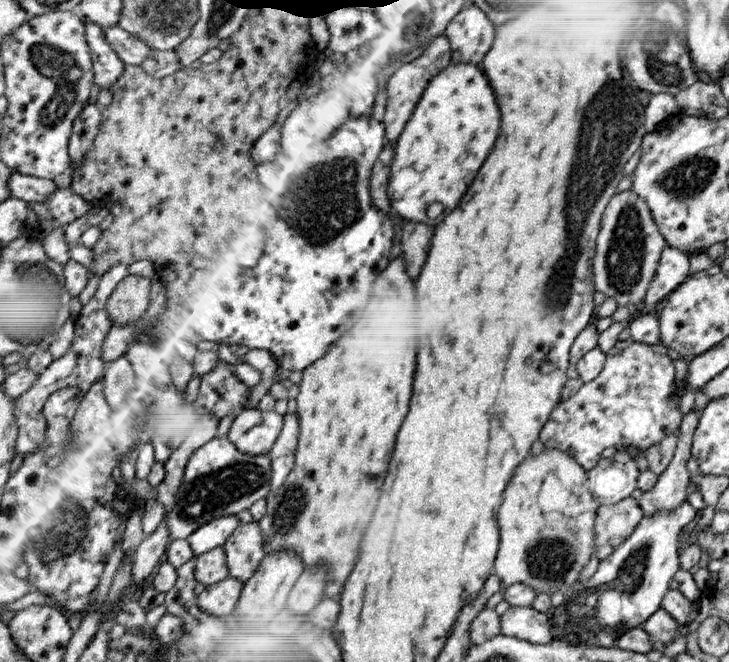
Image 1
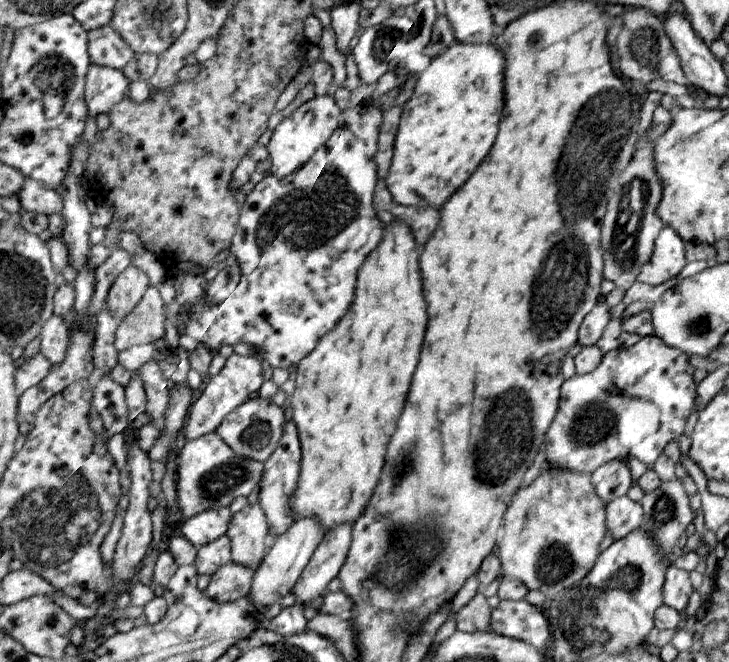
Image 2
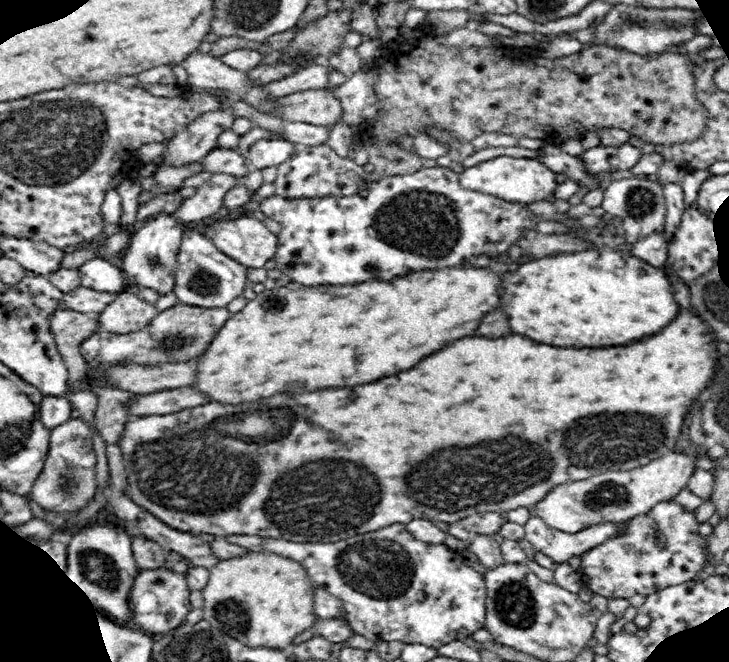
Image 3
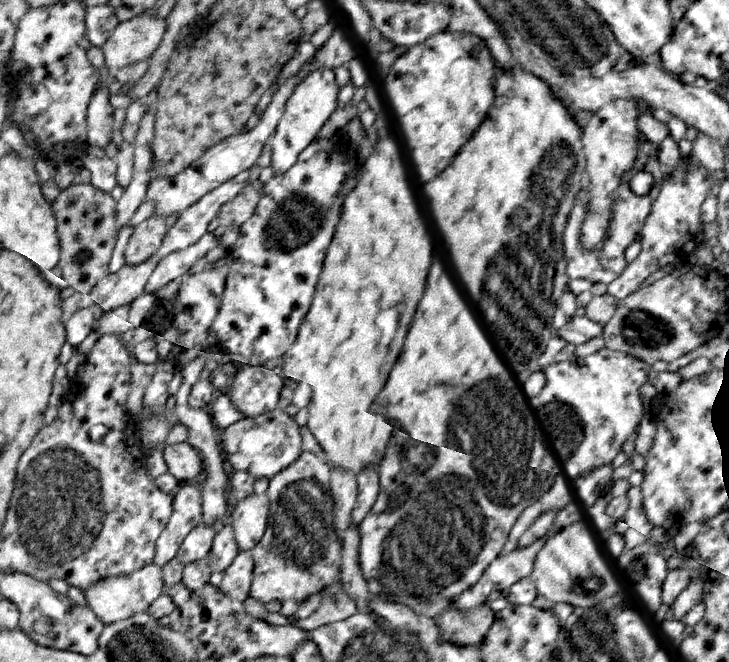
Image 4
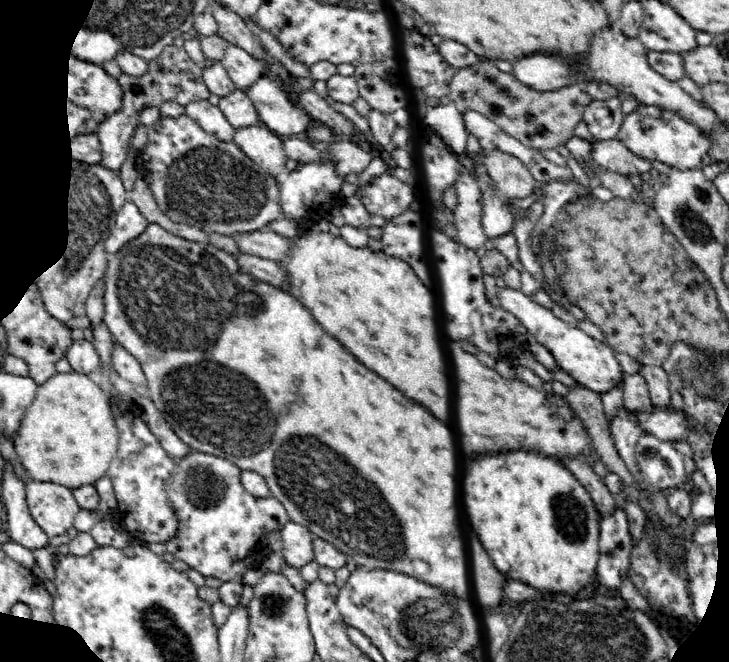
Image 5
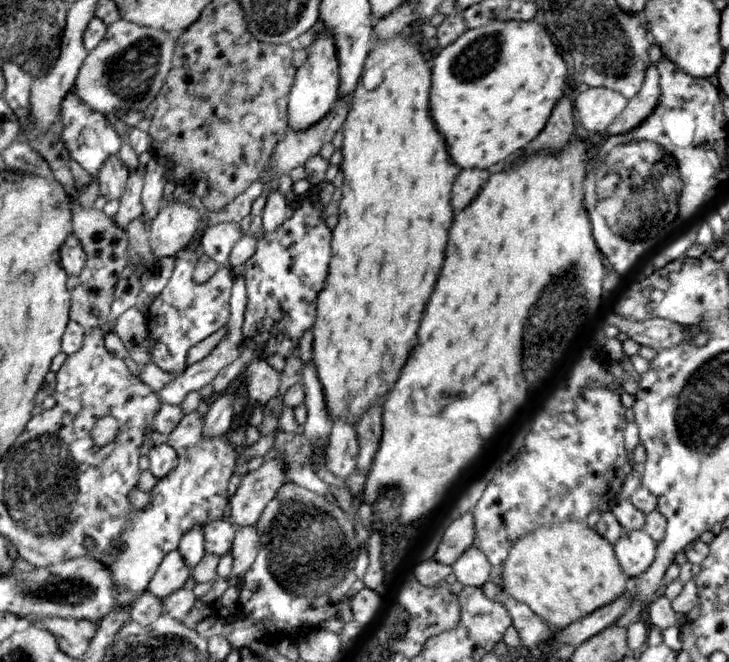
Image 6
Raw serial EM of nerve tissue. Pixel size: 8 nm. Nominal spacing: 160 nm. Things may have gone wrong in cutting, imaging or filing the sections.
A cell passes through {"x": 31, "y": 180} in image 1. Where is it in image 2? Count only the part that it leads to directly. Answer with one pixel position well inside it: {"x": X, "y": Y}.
{"x": 8, "y": 182}

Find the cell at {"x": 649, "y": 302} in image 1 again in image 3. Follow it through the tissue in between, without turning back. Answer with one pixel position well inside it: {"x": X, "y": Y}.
{"x": 560, "y": 547}

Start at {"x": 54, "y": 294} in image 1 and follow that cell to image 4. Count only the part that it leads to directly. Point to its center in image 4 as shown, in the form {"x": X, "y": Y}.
{"x": 13, "y": 212}

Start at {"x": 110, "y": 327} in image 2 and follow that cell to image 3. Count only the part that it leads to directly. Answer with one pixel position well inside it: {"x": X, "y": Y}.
{"x": 315, "y": 77}

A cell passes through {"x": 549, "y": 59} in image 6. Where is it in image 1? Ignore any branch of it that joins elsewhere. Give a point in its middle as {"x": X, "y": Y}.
{"x": 457, "y": 125}

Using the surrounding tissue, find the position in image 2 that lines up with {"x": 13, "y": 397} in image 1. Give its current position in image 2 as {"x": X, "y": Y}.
{"x": 10, "y": 402}

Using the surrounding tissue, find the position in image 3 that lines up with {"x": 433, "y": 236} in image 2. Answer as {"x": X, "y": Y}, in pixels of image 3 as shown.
{"x": 466, "y": 342}

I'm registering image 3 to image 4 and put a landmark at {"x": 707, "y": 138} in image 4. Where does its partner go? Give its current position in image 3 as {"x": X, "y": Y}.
{"x": 710, "y": 555}

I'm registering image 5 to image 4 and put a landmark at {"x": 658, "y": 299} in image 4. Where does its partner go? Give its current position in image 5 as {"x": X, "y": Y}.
{"x": 293, "y": 638}

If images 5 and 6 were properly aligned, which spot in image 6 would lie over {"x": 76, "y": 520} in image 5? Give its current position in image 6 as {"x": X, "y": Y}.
{"x": 635, "y": 527}

